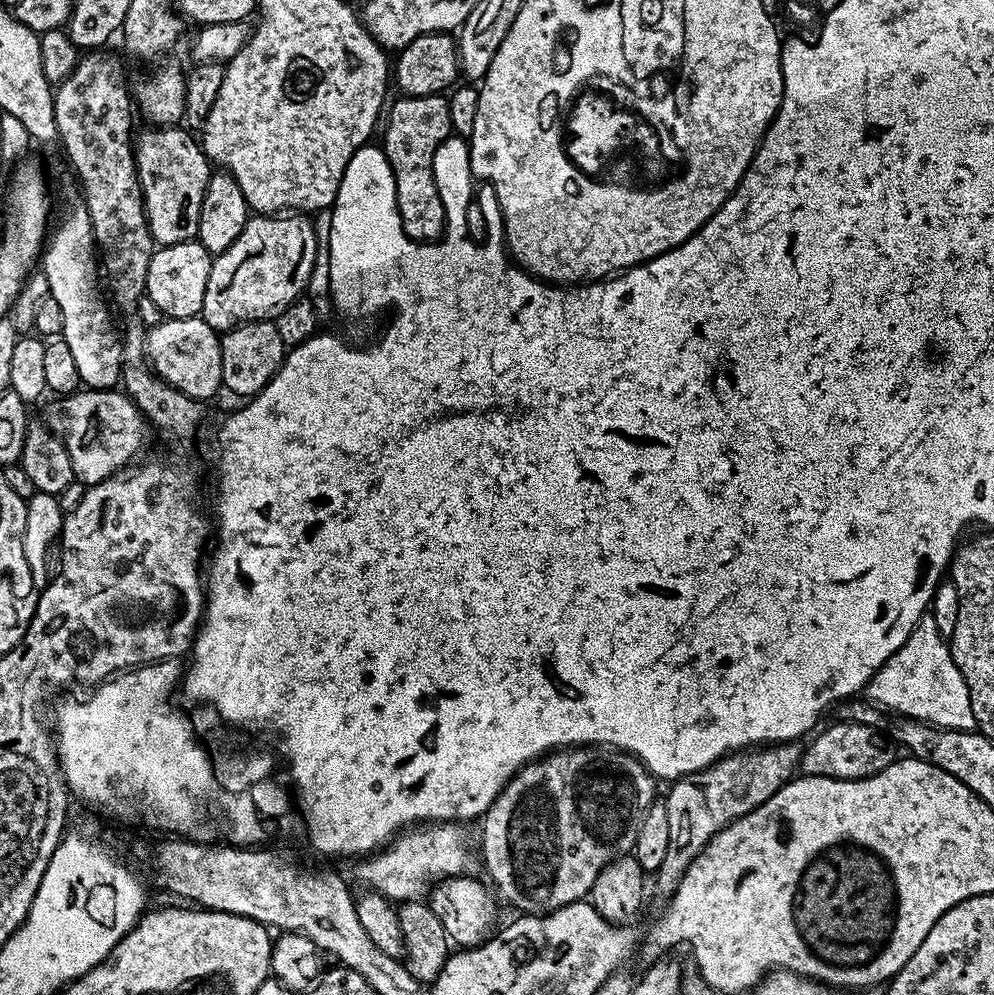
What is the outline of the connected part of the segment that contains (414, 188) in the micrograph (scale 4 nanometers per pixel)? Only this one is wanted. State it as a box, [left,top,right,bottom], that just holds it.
[382,96,452,242]

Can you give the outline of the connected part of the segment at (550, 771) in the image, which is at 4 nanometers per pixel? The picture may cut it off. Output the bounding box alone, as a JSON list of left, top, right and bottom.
[478,746,658,916]

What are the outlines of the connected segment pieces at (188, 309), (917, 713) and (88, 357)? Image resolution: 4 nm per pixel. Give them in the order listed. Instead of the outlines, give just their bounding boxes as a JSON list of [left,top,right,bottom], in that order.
[[145,239,213,319],[866,614,977,732],[42,206,122,390]]

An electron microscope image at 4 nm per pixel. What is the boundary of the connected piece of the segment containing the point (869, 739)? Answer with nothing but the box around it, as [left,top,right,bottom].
[799,722,898,780]

